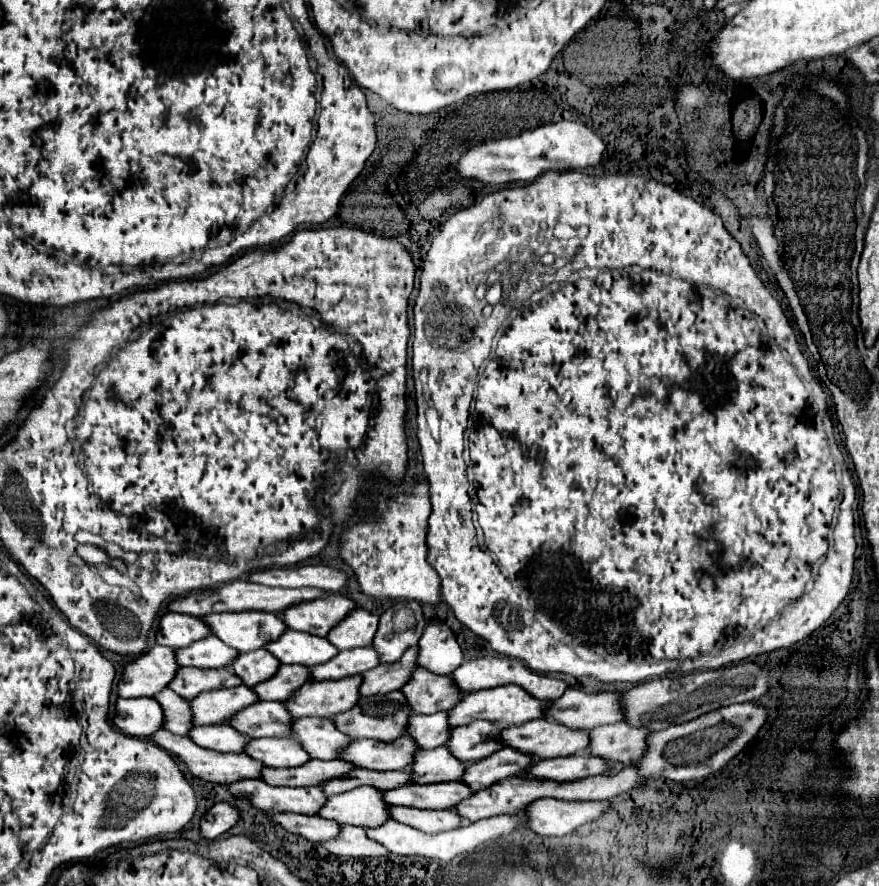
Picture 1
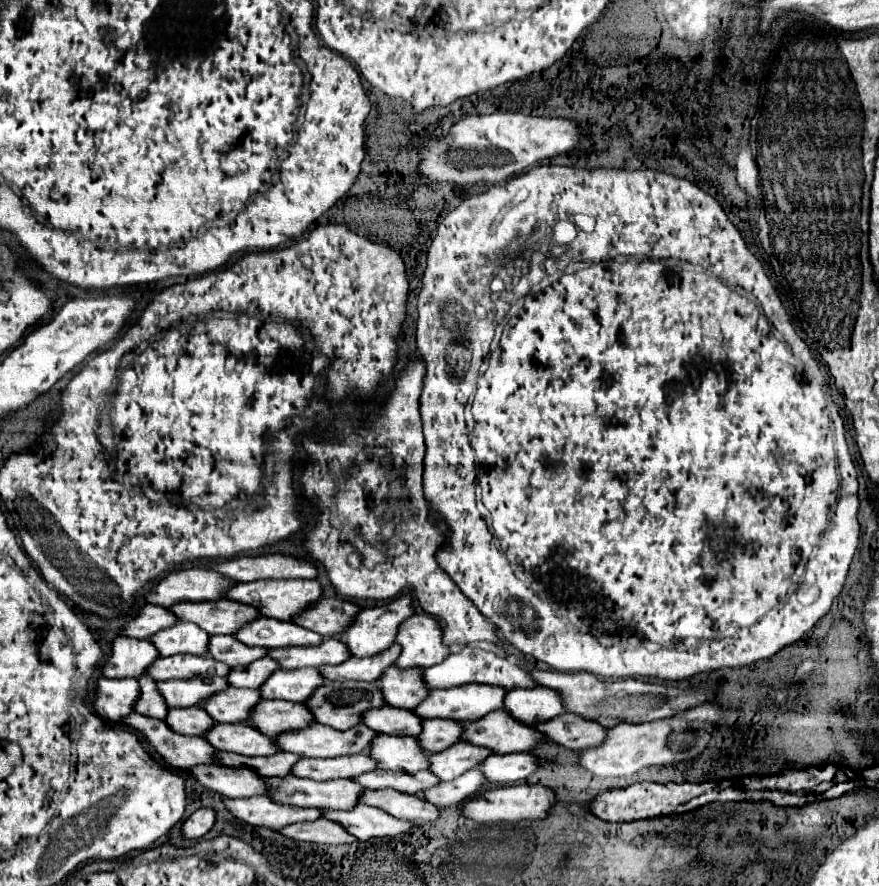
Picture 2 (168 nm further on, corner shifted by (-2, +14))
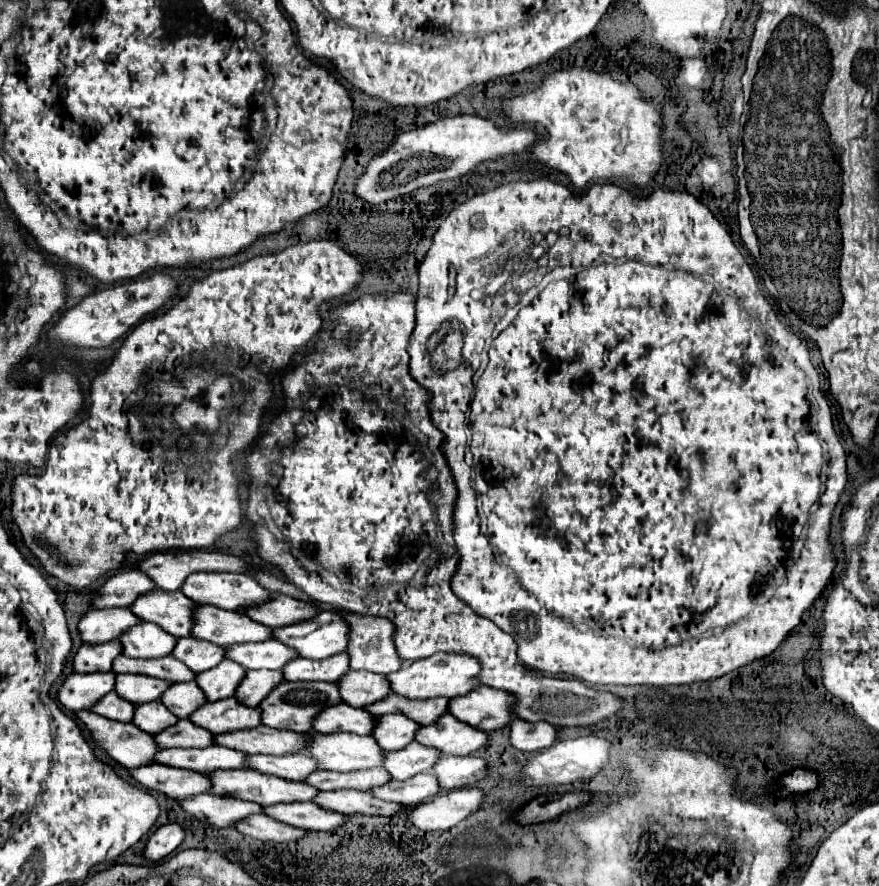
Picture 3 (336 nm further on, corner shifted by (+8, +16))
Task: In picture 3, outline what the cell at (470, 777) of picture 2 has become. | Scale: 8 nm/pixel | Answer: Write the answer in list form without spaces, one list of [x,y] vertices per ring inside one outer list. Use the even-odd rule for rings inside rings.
[[[424,772],[424,774],[418,774],[404,782],[390,780],[388,784],[374,788],[370,792],[382,800],[392,800],[392,802],[400,802],[404,806],[414,806],[414,804],[422,804],[422,800],[426,800],[426,798],[434,798],[440,790],[442,788],[440,788],[434,772]]]

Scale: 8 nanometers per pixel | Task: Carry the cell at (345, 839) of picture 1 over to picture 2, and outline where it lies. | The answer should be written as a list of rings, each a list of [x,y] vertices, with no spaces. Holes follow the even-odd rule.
[[[318,818],[312,822],[296,822],[278,830],[286,838],[294,838],[298,842],[314,842],[314,844],[350,844],[354,838],[336,822],[328,822],[326,818]]]

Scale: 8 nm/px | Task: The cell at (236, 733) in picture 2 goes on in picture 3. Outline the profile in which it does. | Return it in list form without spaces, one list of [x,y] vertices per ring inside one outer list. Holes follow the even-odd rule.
[[[178,720],[176,726],[156,734],[156,742],[160,748],[208,748],[214,744],[214,736],[190,720]]]

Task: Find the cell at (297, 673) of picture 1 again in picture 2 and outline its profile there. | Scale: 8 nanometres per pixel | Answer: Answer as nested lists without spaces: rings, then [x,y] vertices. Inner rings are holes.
[[[260,658],[260,660],[252,662],[252,664],[248,664],[248,666],[230,668],[226,680],[228,680],[228,686],[256,690],[258,686],[264,684],[268,674],[272,674],[276,668],[278,668],[276,662],[272,662],[270,658]]]

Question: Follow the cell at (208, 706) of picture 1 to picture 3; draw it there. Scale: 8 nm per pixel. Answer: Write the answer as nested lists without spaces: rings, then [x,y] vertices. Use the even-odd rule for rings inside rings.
[[[118,674],[116,688],[122,698],[134,702],[134,704],[146,704],[162,698],[162,692],[170,688],[172,682],[158,680],[152,676],[136,676],[136,674]]]

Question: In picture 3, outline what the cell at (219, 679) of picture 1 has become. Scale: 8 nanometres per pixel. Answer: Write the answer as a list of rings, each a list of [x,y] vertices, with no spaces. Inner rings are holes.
[[[118,656],[112,666],[114,672],[128,672],[128,674],[146,674],[152,678],[162,678],[170,682],[190,682],[194,680],[194,672],[186,668],[180,660],[174,660],[174,656],[154,658],[154,660],[136,660],[128,656]]]

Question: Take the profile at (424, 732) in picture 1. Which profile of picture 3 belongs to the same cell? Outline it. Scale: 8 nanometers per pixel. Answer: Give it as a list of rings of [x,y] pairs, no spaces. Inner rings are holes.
[[[338,704],[322,710],[314,720],[314,730],[322,734],[352,732],[352,734],[372,734],[376,718],[364,708],[354,708],[350,704]]]

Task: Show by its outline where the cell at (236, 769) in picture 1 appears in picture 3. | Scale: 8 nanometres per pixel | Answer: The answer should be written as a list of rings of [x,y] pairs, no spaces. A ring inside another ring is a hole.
[[[90,710],[76,714],[90,728],[92,736],[106,750],[106,754],[130,770],[152,764],[154,756],[162,750],[154,744],[154,734],[142,732],[132,722],[106,720],[106,716],[98,716]]]

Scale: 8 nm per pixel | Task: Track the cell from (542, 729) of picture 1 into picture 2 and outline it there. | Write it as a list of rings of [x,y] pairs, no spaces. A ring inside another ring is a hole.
[[[492,710],[474,722],[464,722],[460,740],[472,746],[490,748],[494,754],[528,752],[538,742],[544,742],[544,738],[536,734],[534,726],[512,722],[504,710]]]

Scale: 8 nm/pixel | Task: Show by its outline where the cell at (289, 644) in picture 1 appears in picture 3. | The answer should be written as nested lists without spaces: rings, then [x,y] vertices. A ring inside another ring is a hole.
[[[202,604],[196,608],[194,614],[194,628],[192,636],[200,640],[208,640],[218,646],[232,646],[244,642],[262,642],[270,640],[270,628],[258,624],[238,612],[222,610],[218,606]]]

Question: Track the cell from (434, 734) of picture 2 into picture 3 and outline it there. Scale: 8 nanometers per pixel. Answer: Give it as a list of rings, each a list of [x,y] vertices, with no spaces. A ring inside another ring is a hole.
[[[386,714],[378,716],[378,724],[372,732],[378,746],[386,752],[406,748],[406,744],[414,742],[414,732],[420,728],[420,724],[414,724],[414,720],[406,720],[402,714]]]

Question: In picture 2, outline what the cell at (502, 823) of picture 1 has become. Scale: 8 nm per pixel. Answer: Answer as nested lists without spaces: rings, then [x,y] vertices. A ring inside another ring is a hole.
[[[358,804],[352,810],[322,810],[322,818],[338,822],[358,840],[396,836],[412,828],[410,822],[400,822],[398,818],[384,814],[384,810],[376,810],[364,804]]]

